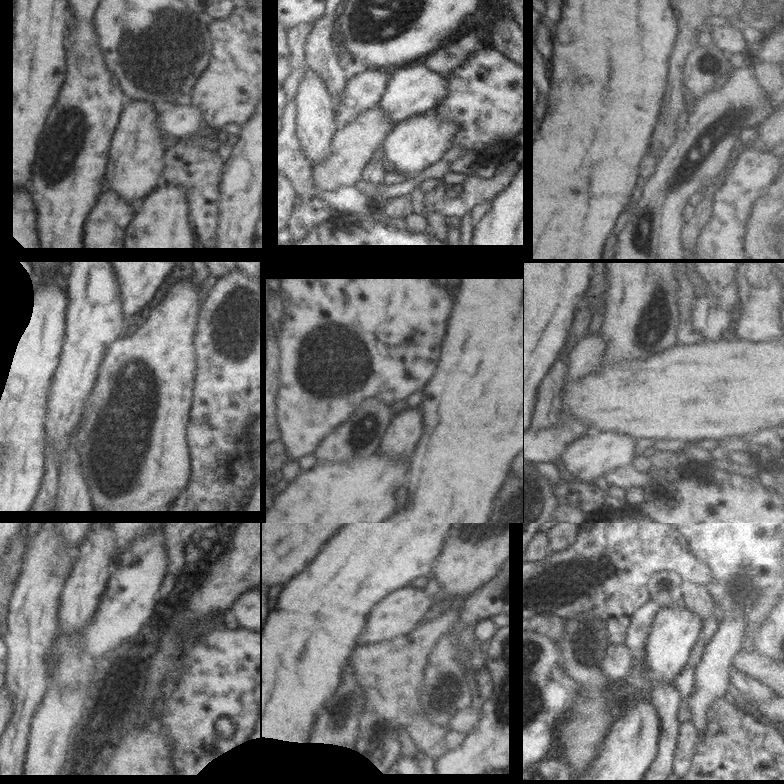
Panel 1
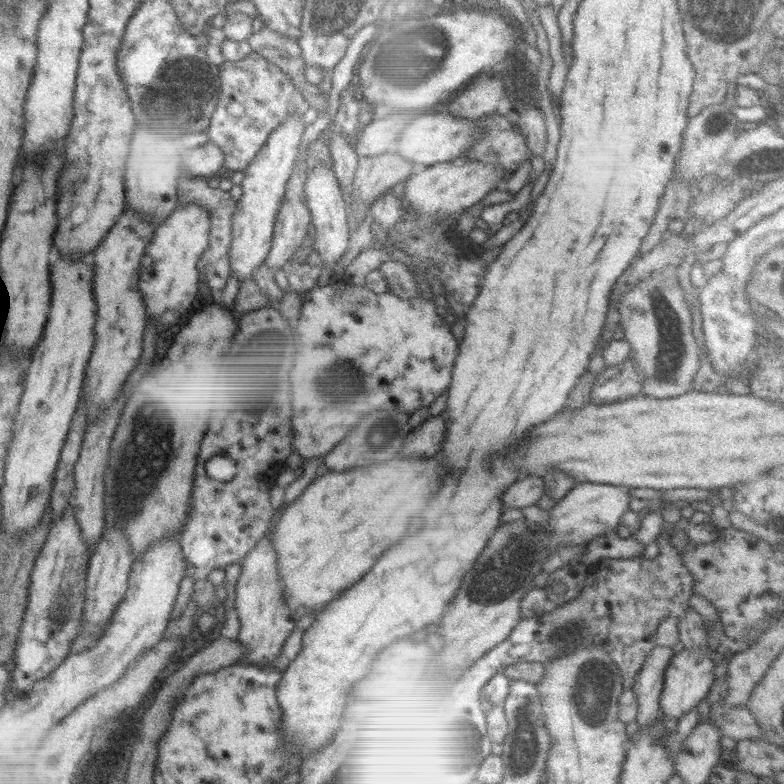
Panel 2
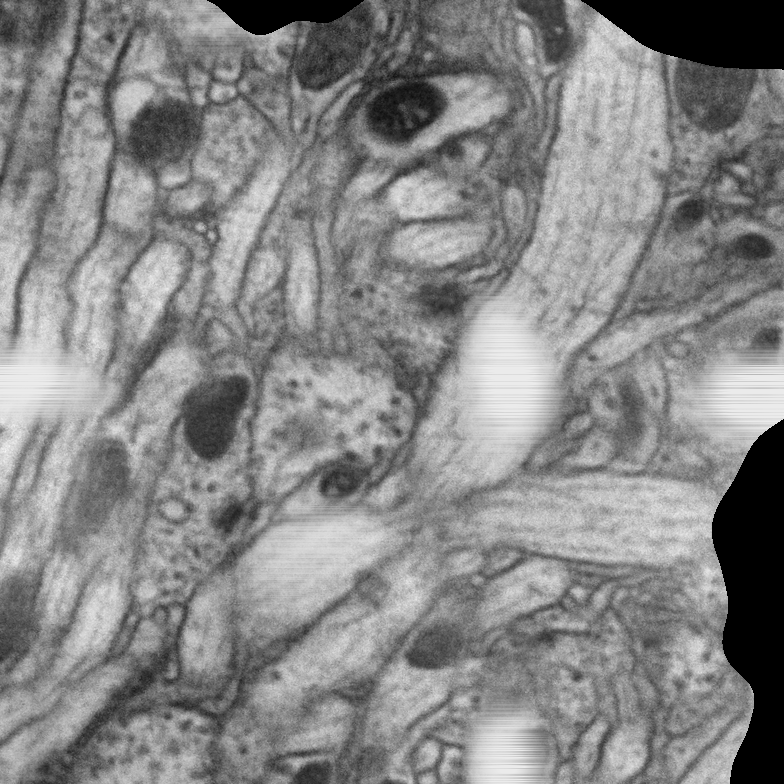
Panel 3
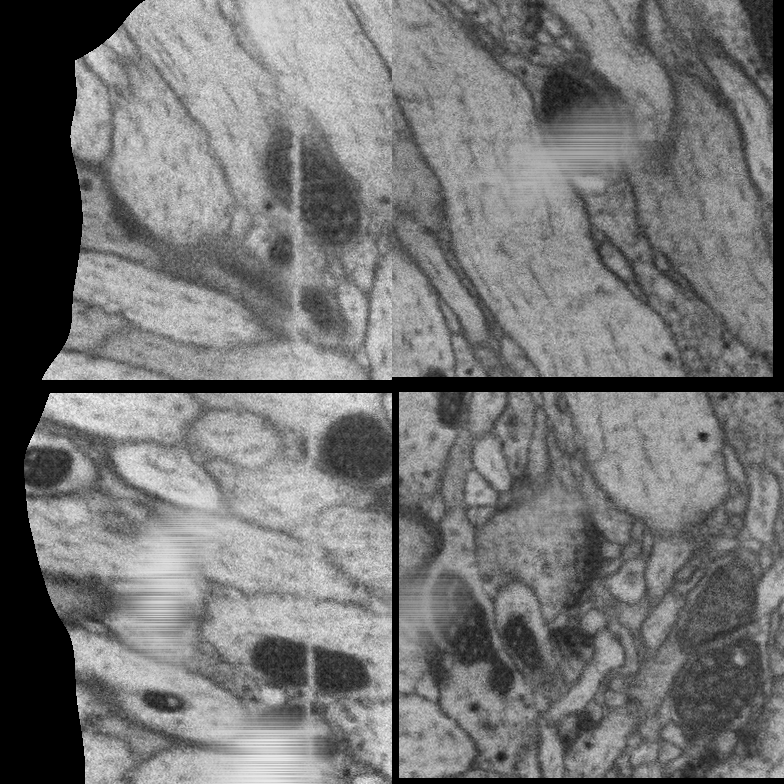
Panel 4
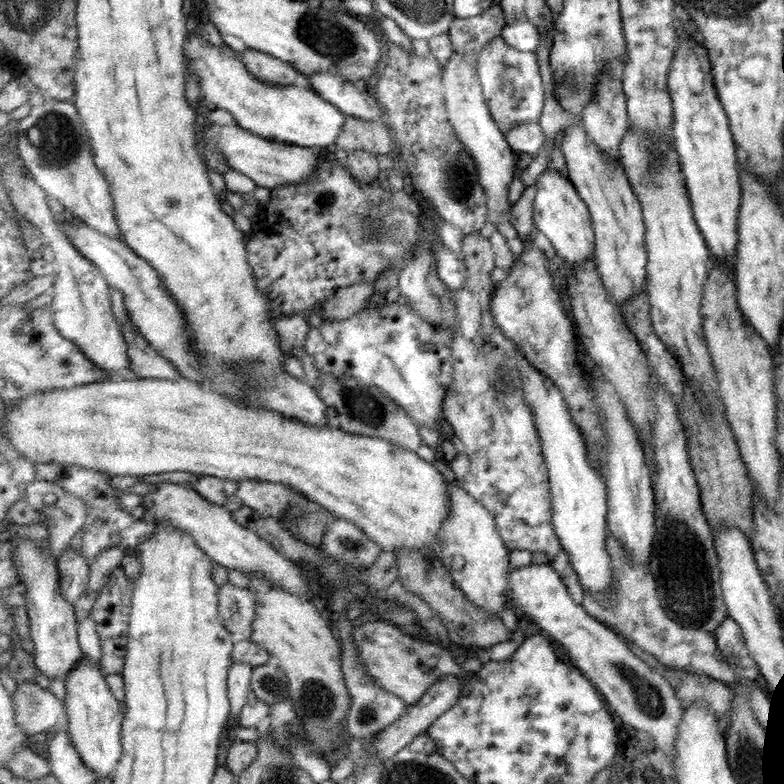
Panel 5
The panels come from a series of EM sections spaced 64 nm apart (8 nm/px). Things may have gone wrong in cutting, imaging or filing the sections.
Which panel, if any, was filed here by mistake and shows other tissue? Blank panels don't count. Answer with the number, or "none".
4

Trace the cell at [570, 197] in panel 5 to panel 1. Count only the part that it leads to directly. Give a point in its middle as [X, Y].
[158, 243]

